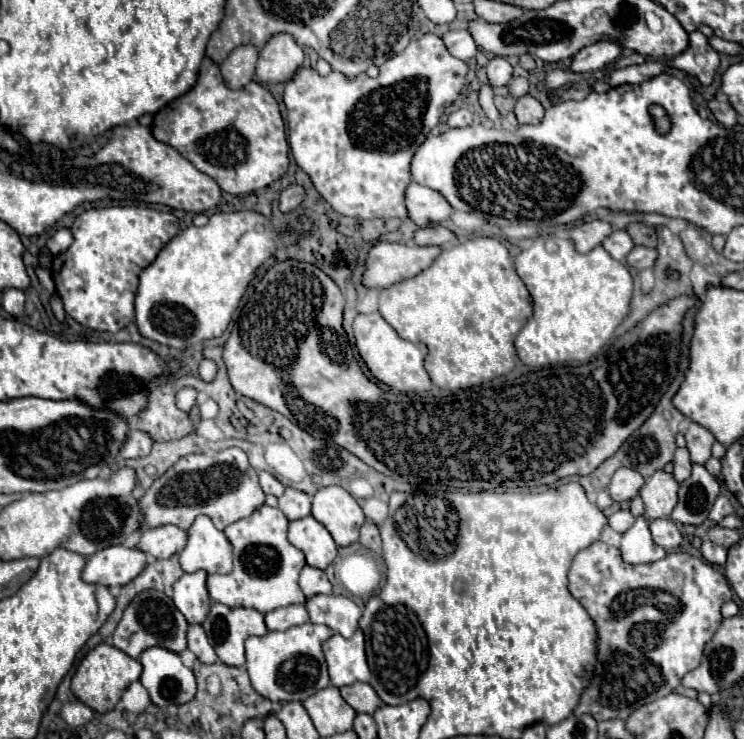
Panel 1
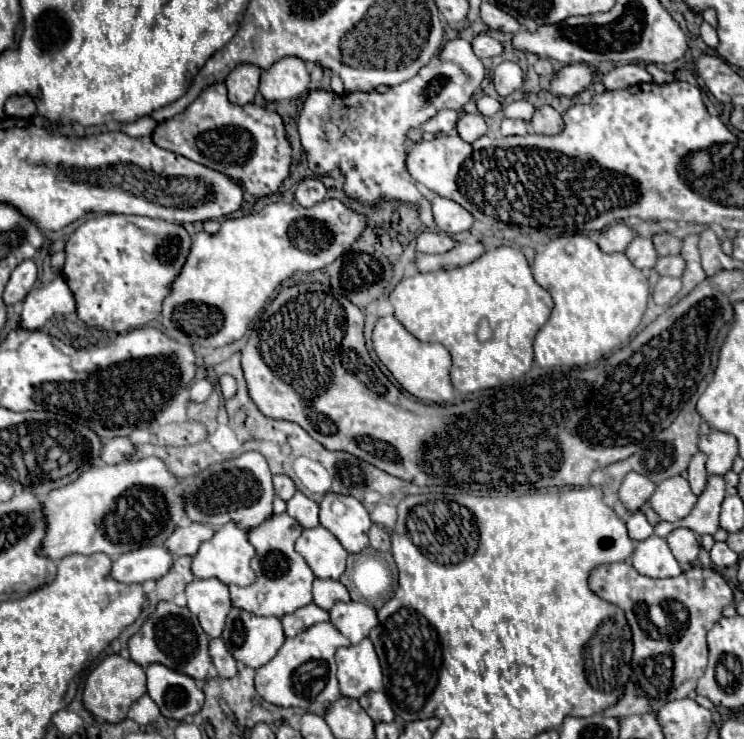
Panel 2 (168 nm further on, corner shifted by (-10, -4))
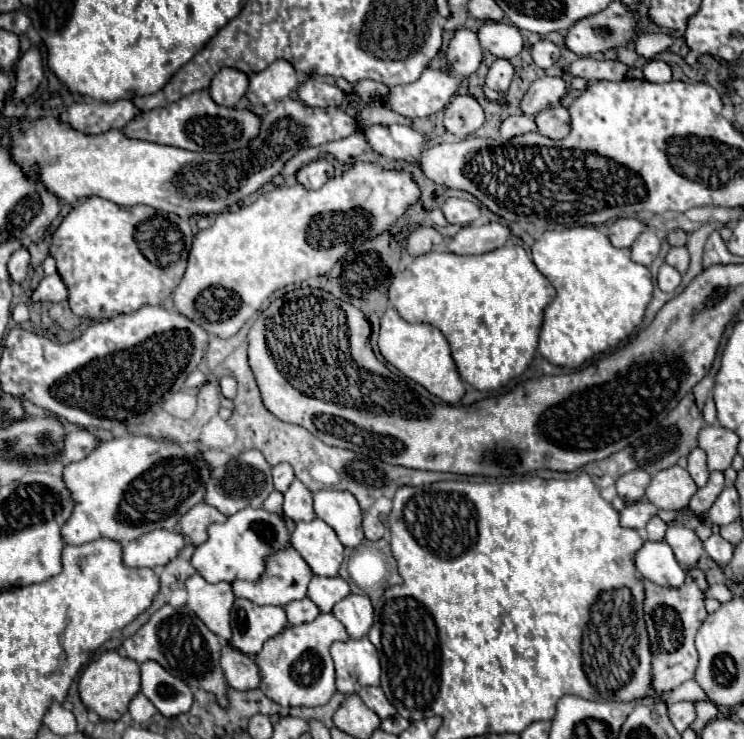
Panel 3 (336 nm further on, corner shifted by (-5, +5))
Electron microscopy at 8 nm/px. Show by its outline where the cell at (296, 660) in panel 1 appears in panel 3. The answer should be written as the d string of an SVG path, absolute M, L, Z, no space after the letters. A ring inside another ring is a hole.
M321 613L315 621L297 627L287 627L279 635L265 641L263 649L255 655L261 671L261 691L283 707L319 707L325 705L335 687L335 667L329 647L335 641L347 641L349 635L339 619Z

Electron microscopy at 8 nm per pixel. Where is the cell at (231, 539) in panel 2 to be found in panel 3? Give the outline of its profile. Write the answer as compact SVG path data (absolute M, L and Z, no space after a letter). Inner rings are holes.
M247 507L231 515L225 523L213 523L209 527L209 539L195 549L191 565L209 583L233 583L235 579L257 581L257 577L261 577L261 573L265 571L265 557L269 557L269 553L275 553L277 549L289 547L289 537L291 535L283 515L269 513L261 507Z

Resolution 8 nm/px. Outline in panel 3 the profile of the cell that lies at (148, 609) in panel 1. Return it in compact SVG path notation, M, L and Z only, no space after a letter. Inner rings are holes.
M163 605L159 611L151 615L151 619L137 631L137 635L125 639L123 649L127 651L127 657L145 663L145 661L157 661L165 671L173 673L181 681L185 681L191 689L203 689L207 693L215 695L215 701L221 707L229 705L227 699L227 681L221 669L221 639L217 639L215 633L211 633L205 623L189 609L189 607L171 607Z

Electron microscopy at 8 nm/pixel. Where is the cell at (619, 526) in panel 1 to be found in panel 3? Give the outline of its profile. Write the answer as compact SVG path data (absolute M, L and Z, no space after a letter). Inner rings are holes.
M637 501L621 511L621 525L631 529L645 529L651 517L657 515L657 507L649 501Z

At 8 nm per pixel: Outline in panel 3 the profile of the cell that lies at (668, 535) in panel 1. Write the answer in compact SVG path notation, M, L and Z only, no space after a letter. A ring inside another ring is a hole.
M677 523L669 525L665 543L673 549L677 563L685 565L685 569L691 569L693 565L697 565L697 561L703 555L703 541L695 535L695 531Z

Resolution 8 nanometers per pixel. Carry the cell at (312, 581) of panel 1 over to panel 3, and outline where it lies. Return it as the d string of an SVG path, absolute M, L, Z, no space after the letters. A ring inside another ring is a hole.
M313 577L309 583L309 599L321 609L321 613L331 613L333 605L349 595L349 585L341 577Z

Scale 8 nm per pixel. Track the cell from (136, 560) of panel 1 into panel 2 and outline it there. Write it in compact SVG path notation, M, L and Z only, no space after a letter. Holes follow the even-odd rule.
M144 546L118 556L112 562L110 578L122 584L140 584L164 576L172 566L172 554L164 546Z

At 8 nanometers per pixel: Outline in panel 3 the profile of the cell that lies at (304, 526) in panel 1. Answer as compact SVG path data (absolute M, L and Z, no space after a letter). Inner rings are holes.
M299 521L295 531L291 533L291 545L305 559L305 563L315 575L337 577L339 567L343 563L345 547L325 521Z

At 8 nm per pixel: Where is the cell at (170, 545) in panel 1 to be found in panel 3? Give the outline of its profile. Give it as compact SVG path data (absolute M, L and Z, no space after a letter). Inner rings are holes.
M199 503L199 505L195 505L193 509L189 509L189 511L181 517L179 525L181 525L181 533L183 533L193 545L201 545L201 543L207 541L207 527L209 527L211 523L221 523L221 521L225 521L225 519L227 519L227 515L223 515L221 511L213 509L213 507L207 505L207 503Z

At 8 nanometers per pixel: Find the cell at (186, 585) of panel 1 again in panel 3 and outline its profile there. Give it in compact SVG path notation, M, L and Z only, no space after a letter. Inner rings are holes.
M199 573L185 583L189 591L189 607L195 615L221 639L231 639L231 607L235 601L229 583L207 583Z

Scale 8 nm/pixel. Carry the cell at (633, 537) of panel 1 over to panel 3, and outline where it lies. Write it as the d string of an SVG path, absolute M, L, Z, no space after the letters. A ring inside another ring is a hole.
M647 541L635 555L637 571L643 579L671 589L679 589L685 583L687 571L675 561L671 547L665 541Z

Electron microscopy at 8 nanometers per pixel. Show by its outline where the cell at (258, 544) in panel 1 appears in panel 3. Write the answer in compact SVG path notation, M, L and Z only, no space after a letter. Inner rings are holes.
M287 547L287 549L281 549L281 551L273 553L267 559L267 569L257 581L233 581L231 587L233 587L237 597L245 597L245 599L249 599L257 605L285 607L287 603L303 599L307 595L307 585L309 585L311 577L313 577L313 573L311 573L309 565L305 563L305 559L293 547Z

